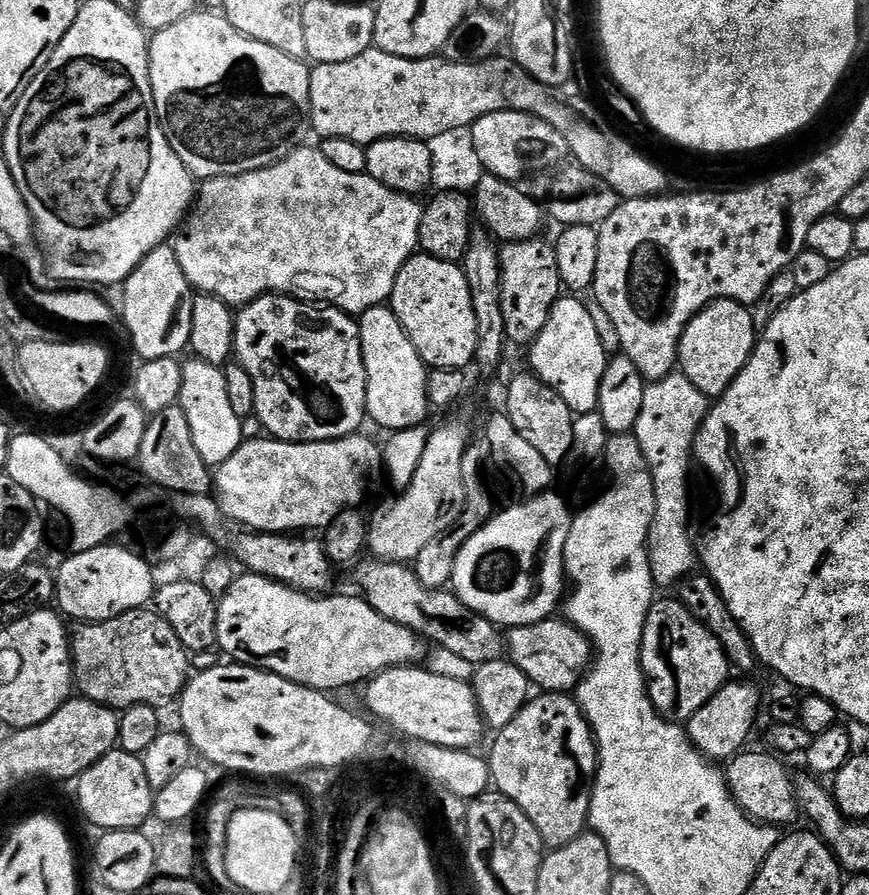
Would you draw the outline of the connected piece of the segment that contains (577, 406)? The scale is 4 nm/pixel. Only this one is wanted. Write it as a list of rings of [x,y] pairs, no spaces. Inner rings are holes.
[[[580,298],[572,299],[576,300],[557,300],[550,314],[550,322],[542,326],[542,334],[538,334],[538,338],[530,346],[529,352],[532,353],[528,360],[532,363],[531,371],[534,375],[543,384],[550,385],[573,413],[595,412],[600,397],[602,374],[610,357],[602,350],[597,328],[587,309],[588,304],[580,301]]]

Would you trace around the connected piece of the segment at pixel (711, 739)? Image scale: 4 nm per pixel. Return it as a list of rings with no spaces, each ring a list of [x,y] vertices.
[[[729,679],[727,684],[720,687],[718,694],[714,694],[714,698],[710,698],[706,706],[702,706],[702,710],[698,710],[686,721],[690,742],[703,756],[713,762],[727,762],[732,757],[740,755],[745,751],[747,744],[744,743],[751,738],[752,731],[756,728],[756,715],[762,712],[762,704],[760,708],[760,696],[748,680],[751,679]]]

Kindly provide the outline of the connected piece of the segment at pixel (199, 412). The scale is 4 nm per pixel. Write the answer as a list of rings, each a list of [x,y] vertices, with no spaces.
[[[195,358],[183,361],[182,390],[180,391],[179,405],[186,414],[186,422],[190,422],[190,434],[194,434],[194,446],[198,454],[202,454],[202,462],[215,466],[226,462],[234,450],[243,444],[241,419],[234,414],[230,406],[230,397],[226,390],[224,368],[202,362]]]

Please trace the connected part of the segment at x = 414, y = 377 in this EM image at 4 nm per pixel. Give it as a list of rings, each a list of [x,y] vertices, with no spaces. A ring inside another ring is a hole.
[[[391,307],[367,308],[359,313],[362,358],[366,366],[368,389],[367,415],[376,424],[391,430],[407,430],[425,423],[430,405],[426,394],[429,369],[422,362],[418,350],[410,342],[406,330],[392,313]]]

